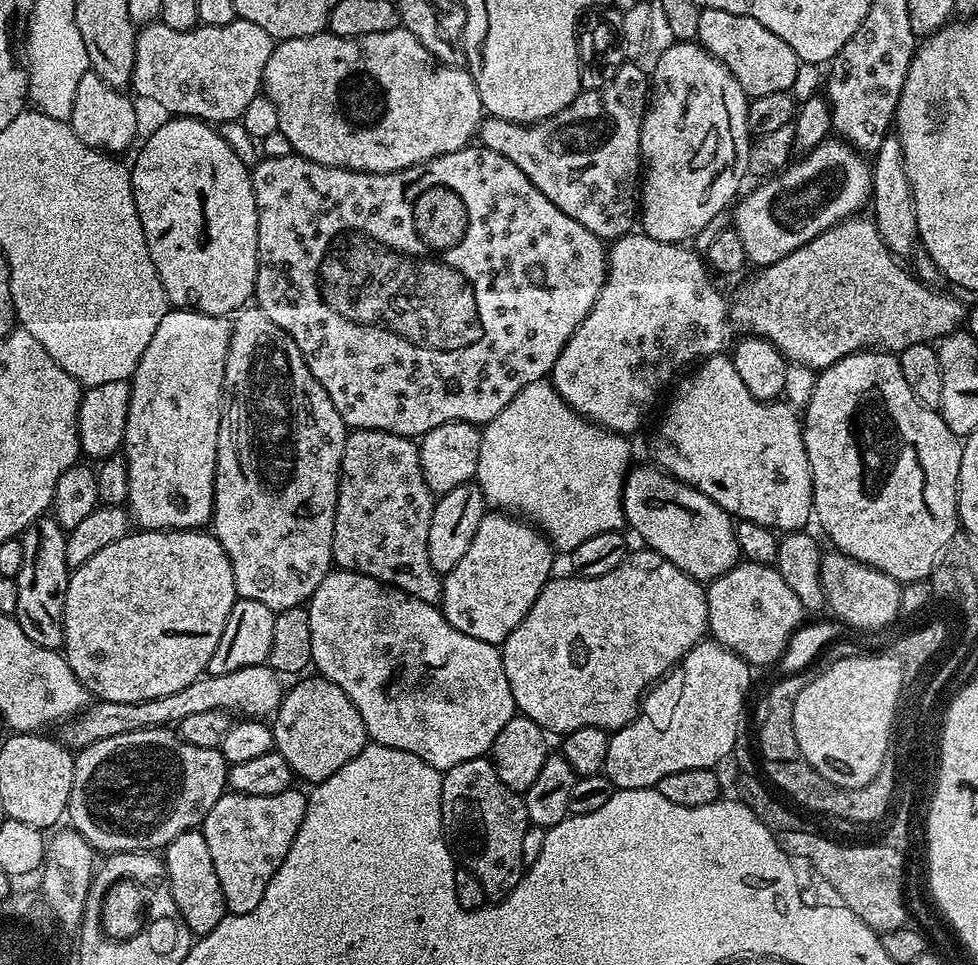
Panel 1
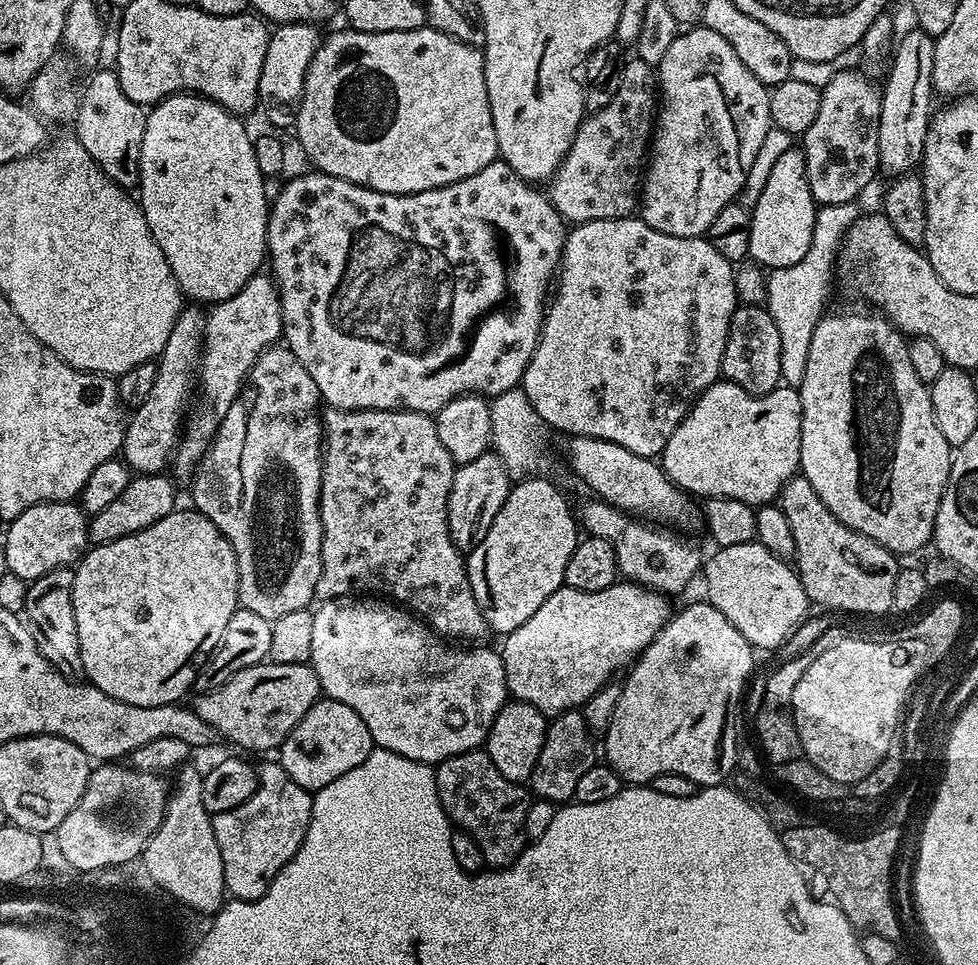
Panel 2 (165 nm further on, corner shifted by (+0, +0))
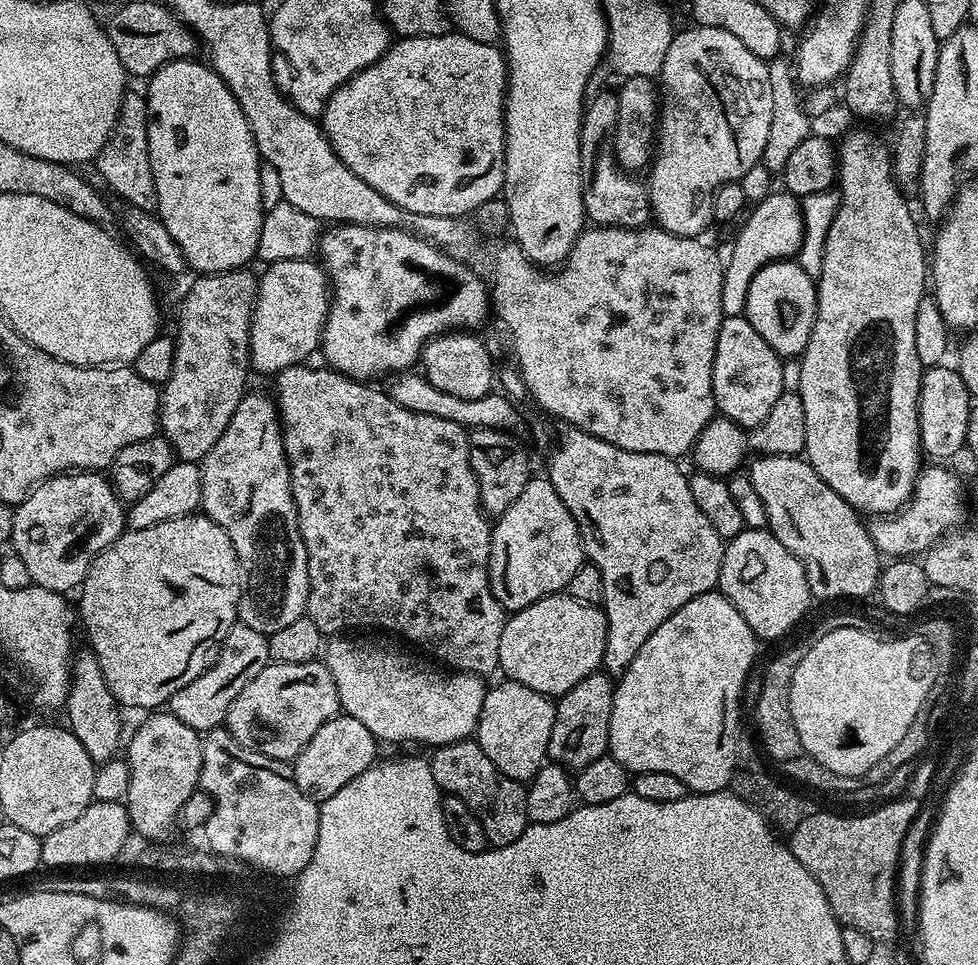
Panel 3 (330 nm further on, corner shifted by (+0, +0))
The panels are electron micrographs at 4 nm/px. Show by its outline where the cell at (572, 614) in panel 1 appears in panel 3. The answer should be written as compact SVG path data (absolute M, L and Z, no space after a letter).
M567 594L547 596L520 612L511 613L505 619L502 643L498 645L499 671L505 672L503 675L509 680L522 686L530 686L530 690L538 690L538 694L549 698L562 697L566 690L574 690L574 686L578 686L582 678L586 678L603 665L607 629L603 607L583 604Z

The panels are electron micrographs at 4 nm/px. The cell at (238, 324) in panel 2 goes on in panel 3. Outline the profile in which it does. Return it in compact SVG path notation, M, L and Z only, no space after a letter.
M315 259L274 261L258 276L256 305L252 307L252 325L248 335L248 354L253 369L275 374L305 363L312 351L320 348L320 339L324 336L324 323L328 317L330 303L330 281L328 273Z

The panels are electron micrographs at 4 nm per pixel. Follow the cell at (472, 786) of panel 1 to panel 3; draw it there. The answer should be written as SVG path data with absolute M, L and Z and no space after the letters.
M475 739L459 740L453 744L442 744L430 756L428 765L434 774L434 782L441 793L462 798L470 810L482 822L482 830L486 830L489 845L494 848L510 846L510 842L518 842L524 831L528 829L526 814L527 787L514 778L506 778L490 758L482 750Z

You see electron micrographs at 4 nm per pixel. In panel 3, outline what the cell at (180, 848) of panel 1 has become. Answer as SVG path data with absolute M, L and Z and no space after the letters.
M156 710L145 716L148 717L137 726L136 733L126 740L126 759L130 774L126 807L135 835L140 835L140 838L148 842L168 842L173 839L172 831L178 828L180 811L186 798L190 798L190 794L200 788L202 736L186 726L186 722L178 722L178 718L174 718L167 710Z

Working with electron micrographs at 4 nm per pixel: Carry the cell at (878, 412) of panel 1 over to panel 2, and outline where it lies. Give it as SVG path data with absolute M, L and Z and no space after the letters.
M836 312L821 316L816 323L814 338L810 338L810 358L806 358L806 378L802 378L799 386L800 401L802 402L802 446L800 447L799 471L814 486L818 498L826 502L826 510L838 518L850 530L858 530L858 534L866 534L874 542L878 542L893 554L900 552L916 552L919 548L929 547L934 530L934 522L938 514L938 506L942 502L942 494L946 490L946 482L950 474L953 445L942 438L942 430L938 430L938 422L932 409L932 393L929 385L914 374L914 365L910 362L908 340L883 315L872 312Z

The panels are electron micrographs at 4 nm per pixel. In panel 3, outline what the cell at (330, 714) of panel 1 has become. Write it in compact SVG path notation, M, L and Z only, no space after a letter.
M338 714L326 722L326 726L318 729L318 734L314 734L314 738L310 738L310 742L306 742L303 750L296 755L290 768L291 778L298 790L306 794L306 798L317 802L334 798L334 794L338 794L346 782L354 782L358 774L377 763L376 747L376 737L370 734L370 730L366 730L366 726L362 726L362 722L358 722L358 718Z

